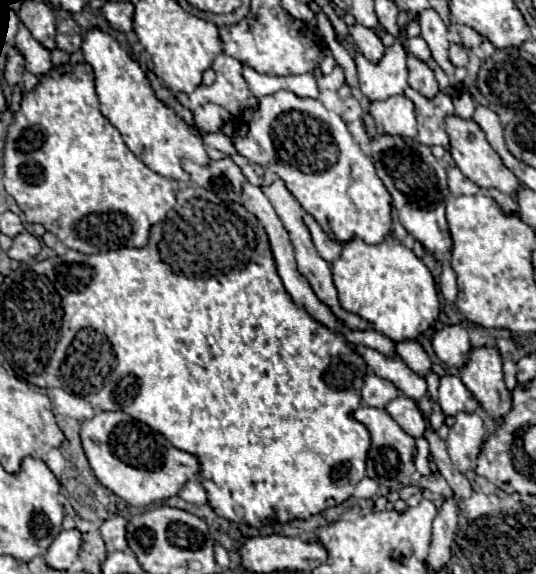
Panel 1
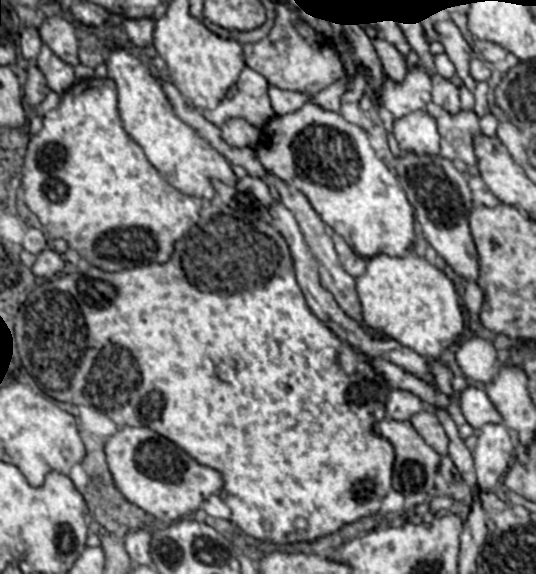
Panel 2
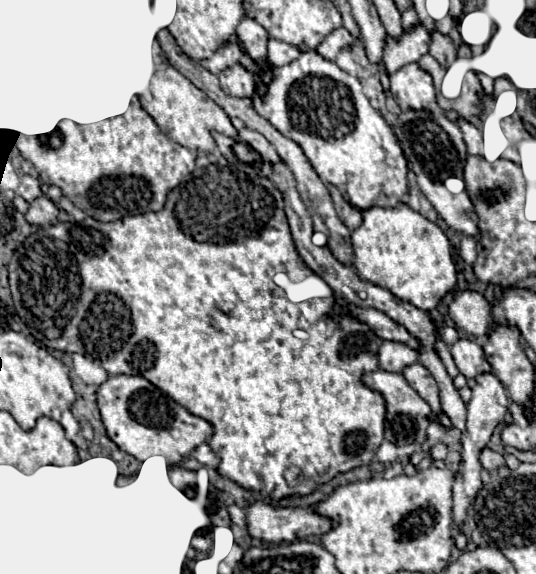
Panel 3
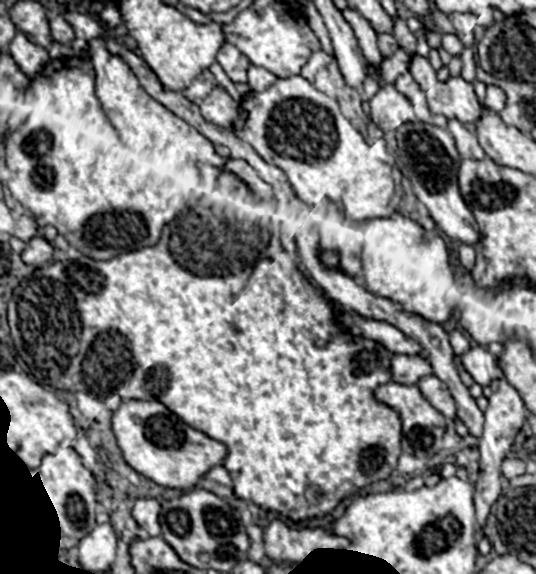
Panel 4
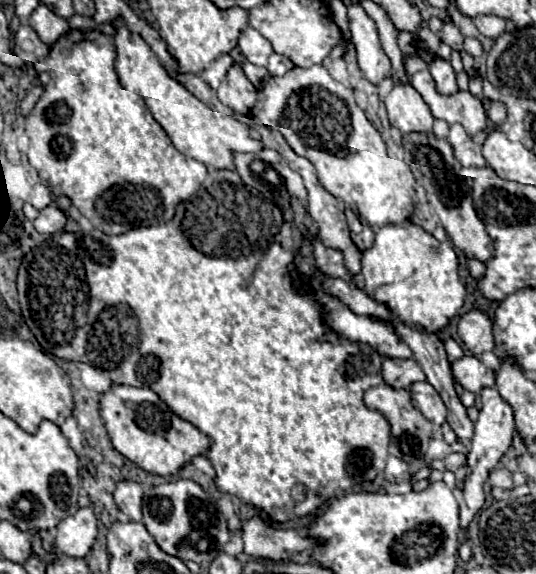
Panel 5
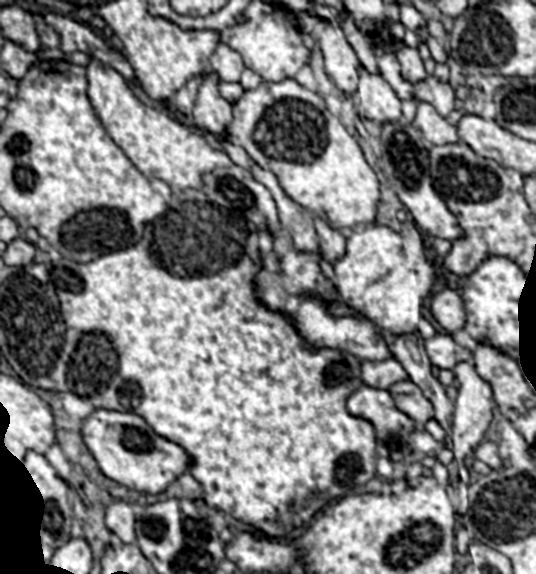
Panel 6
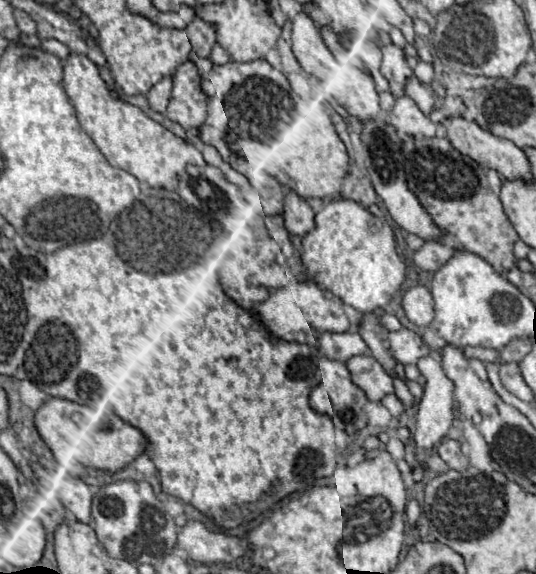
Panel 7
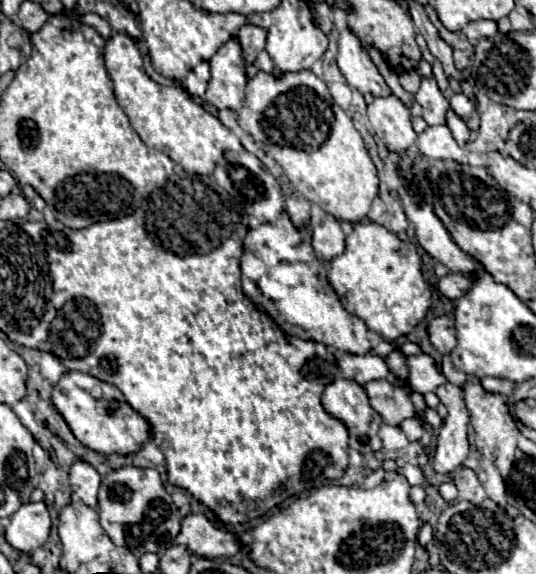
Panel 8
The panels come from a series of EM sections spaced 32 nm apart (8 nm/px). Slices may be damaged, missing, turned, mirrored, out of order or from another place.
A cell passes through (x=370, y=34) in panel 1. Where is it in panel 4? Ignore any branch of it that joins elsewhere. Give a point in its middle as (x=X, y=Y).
(x=368, y=39)

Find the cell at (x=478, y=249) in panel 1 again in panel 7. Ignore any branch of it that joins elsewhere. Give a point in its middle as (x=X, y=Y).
(x=461, y=198)

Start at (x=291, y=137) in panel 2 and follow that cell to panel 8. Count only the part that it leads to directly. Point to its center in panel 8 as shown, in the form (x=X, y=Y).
(x=293, y=118)

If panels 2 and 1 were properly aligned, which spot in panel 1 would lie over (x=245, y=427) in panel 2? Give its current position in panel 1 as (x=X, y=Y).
(x=219, y=412)

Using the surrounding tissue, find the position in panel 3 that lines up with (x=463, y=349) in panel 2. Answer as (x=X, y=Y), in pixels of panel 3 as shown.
(x=458, y=302)

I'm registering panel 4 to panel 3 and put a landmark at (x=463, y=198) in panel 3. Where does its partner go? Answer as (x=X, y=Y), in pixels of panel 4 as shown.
(x=461, y=204)

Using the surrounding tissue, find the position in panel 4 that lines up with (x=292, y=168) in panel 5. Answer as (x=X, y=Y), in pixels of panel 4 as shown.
(x=264, y=178)

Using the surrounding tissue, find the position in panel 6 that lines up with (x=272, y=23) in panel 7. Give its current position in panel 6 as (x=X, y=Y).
(x=300, y=44)

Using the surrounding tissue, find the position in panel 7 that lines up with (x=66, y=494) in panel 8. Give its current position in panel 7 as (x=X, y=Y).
(x=56, y=508)

